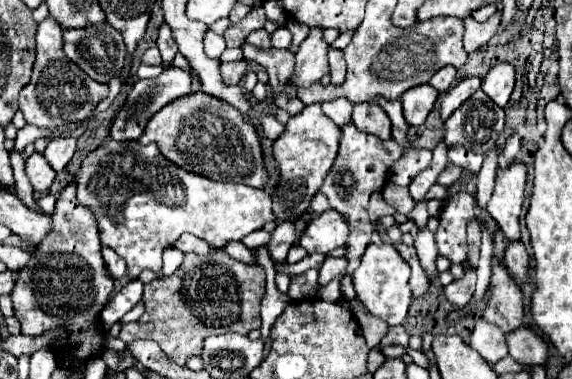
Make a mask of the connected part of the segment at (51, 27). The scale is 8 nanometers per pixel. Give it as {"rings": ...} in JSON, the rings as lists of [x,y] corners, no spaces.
{"rings":[[[49,16],[37,24],[37,58],[29,84],[19,92],[19,110],[27,124],[37,128],[57,128],[69,122],[85,120],[97,104],[109,96],[109,86],[91,80],[63,52],[63,28]]]}

